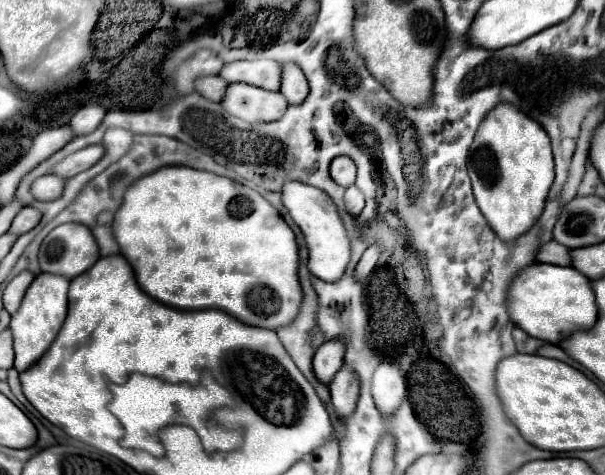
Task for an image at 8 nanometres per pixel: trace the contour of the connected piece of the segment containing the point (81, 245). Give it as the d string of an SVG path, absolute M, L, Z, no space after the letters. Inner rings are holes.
M65 223L55 227L41 243L39 265L43 273L75 279L99 259L99 245L87 225Z

